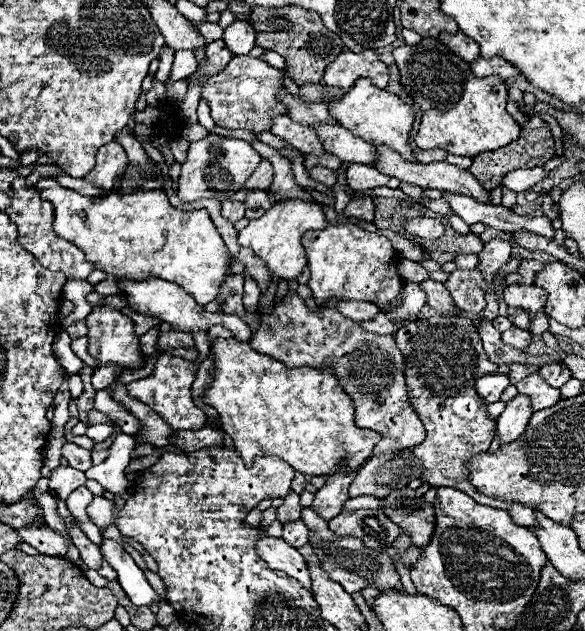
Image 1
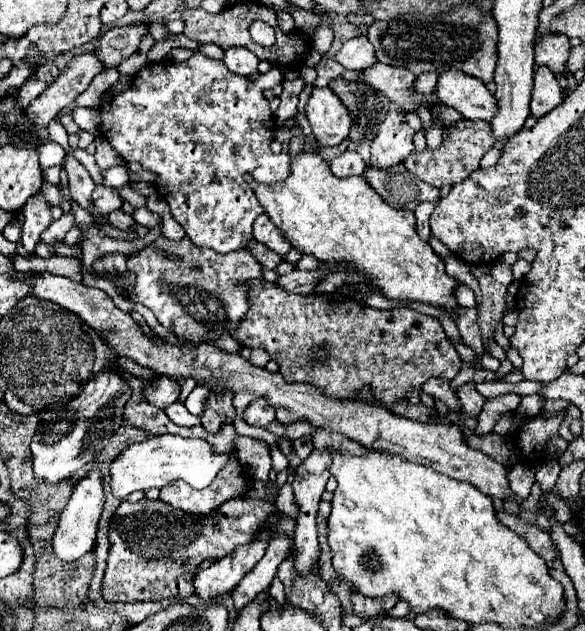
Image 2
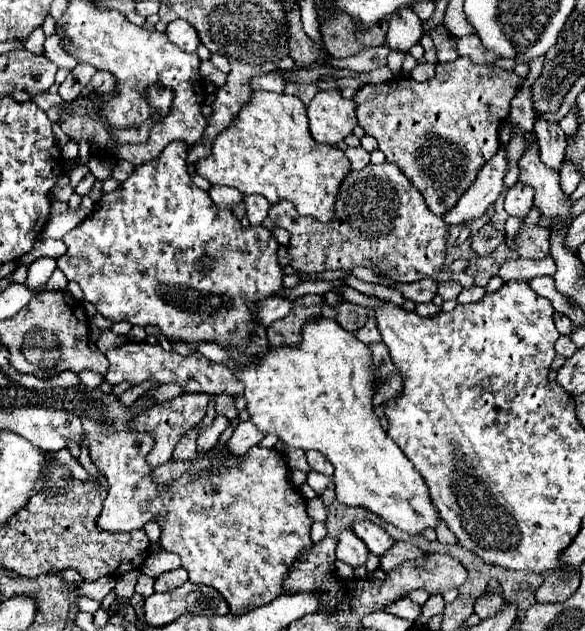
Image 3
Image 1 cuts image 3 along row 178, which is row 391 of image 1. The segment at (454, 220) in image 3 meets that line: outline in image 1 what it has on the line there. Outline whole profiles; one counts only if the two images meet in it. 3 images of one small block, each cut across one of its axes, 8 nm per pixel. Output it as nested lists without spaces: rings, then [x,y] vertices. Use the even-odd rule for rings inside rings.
[[[486,374],[484,378],[478,378],[476,384],[474,384],[474,390],[476,394],[486,402],[486,404],[492,404],[496,400],[500,400],[502,392],[510,386],[510,380],[508,376],[504,374]]]

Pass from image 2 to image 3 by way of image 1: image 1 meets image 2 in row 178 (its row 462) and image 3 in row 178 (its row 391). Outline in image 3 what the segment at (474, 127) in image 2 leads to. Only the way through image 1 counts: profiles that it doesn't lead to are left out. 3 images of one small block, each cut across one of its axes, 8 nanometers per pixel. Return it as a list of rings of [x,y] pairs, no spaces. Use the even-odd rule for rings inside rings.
[[[460,56],[460,58],[454,60],[454,62],[446,62],[446,64],[440,64],[440,62],[438,62],[438,66],[436,66],[436,76],[434,76],[432,80],[426,80],[426,82],[416,82],[414,78],[394,78],[394,80],[390,80],[390,82],[378,84],[378,86],[376,86],[376,84],[364,84],[364,86],[360,86],[360,88],[356,90],[356,94],[354,94],[354,102],[358,104],[358,124],[364,128],[366,134],[370,134],[370,136],[374,136],[374,138],[378,140],[378,148],[386,154],[386,160],[392,162],[392,164],[396,164],[396,166],[406,174],[406,178],[422,192],[422,196],[424,196],[428,208],[430,208],[436,216],[444,216],[444,214],[450,210],[450,206],[456,206],[456,202],[462,198],[464,190],[468,190],[468,186],[472,186],[476,174],[478,174],[480,168],[482,168],[482,164],[484,164],[488,158],[492,158],[492,156],[500,150],[500,136],[498,136],[498,130],[500,130],[500,126],[504,124],[504,120],[508,118],[508,114],[510,114],[510,100],[514,98],[514,94],[516,94],[516,90],[518,90],[516,86],[520,86],[520,82],[522,82],[522,78],[518,78],[518,76],[512,74],[510,70],[502,70],[502,68],[496,68],[496,66],[480,66],[480,64],[474,64],[470,58]]]

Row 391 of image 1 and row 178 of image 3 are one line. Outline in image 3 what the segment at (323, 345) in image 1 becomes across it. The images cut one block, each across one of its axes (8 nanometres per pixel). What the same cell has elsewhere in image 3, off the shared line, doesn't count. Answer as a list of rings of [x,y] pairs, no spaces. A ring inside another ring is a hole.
[[[390,162],[368,164],[360,172],[350,172],[340,184],[334,218],[328,222],[320,222],[316,218],[308,218],[296,214],[296,208],[288,200],[280,200],[272,204],[268,218],[274,226],[290,232],[288,256],[290,268],[296,272],[324,272],[324,270],[350,270],[356,266],[364,266],[378,274],[384,274],[396,282],[416,282],[422,278],[438,278],[444,268],[446,258],[446,242],[448,242],[448,224],[440,216],[434,216],[422,194],[408,182],[408,178]]]

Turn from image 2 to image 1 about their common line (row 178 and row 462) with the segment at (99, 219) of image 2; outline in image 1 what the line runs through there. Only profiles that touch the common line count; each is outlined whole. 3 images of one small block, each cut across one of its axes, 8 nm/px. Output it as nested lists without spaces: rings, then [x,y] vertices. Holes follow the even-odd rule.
[[[64,444],[62,448],[62,456],[68,460],[68,464],[80,472],[86,472],[90,466],[92,466],[92,460],[90,460],[90,450],[84,450],[76,444]]]

